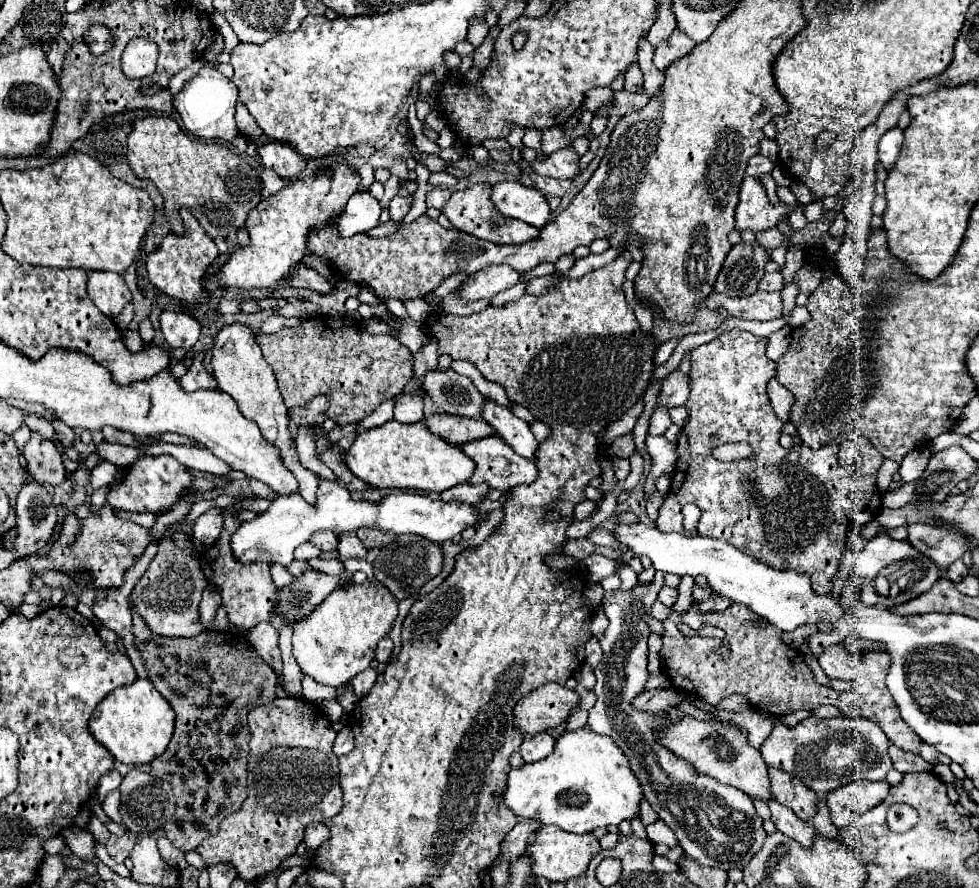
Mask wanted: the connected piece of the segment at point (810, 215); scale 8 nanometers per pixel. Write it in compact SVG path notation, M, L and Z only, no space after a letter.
M810 202L803 206L803 212L808 222L814 222L814 220L822 220L828 210L824 210L822 204L818 204L818 202Z

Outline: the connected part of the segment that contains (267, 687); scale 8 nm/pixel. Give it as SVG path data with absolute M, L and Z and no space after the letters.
M132 608L134 620L134 636L136 646L140 648L146 666L148 666L148 680L158 688L158 692L172 704L176 712L176 730L174 736L162 756L158 756L150 764L150 774L154 778L166 780L172 784L176 794L176 814L168 822L166 838L182 852L194 850L202 840L212 836L220 822L238 812L248 796L246 790L246 776L248 776L248 740L250 730L246 716L256 706L262 706L274 700L274 692L278 686L276 674L272 668L258 656L252 644L242 638L238 632L206 632L196 638L168 638L154 634L142 616Z

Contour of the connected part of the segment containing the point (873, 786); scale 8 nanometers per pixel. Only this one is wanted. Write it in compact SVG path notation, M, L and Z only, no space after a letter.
M880 780L880 782L850 782L848 786L840 786L828 792L826 804L834 826L844 828L854 822L854 816L860 816L866 810L884 802L884 798L888 796L888 788L890 784L886 780Z

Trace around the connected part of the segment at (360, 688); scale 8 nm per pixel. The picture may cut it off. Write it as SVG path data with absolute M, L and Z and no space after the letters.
M368 668L368 670L360 672L360 674L358 674L358 676L356 676L356 678L350 682L358 698L364 698L364 696L368 696L368 692L370 692L370 688L372 688L372 684L374 684L376 676L378 676L378 674L376 674L376 670Z

